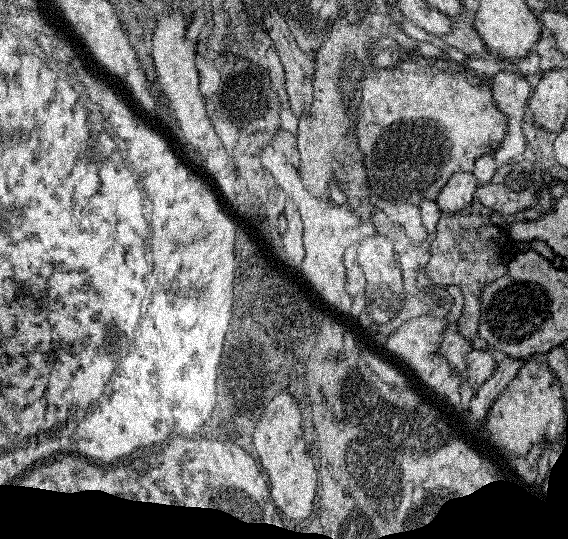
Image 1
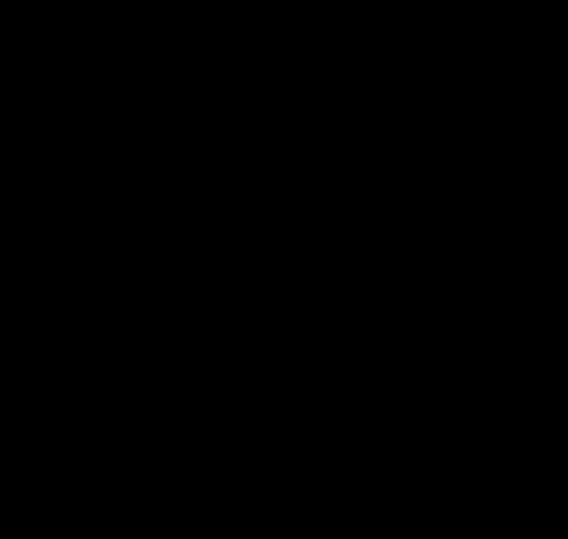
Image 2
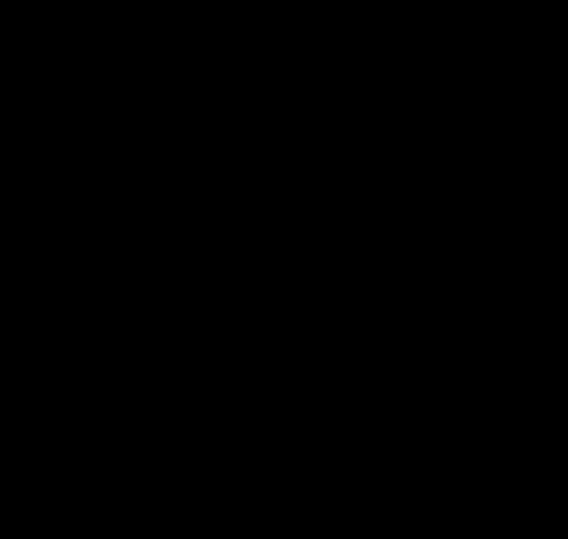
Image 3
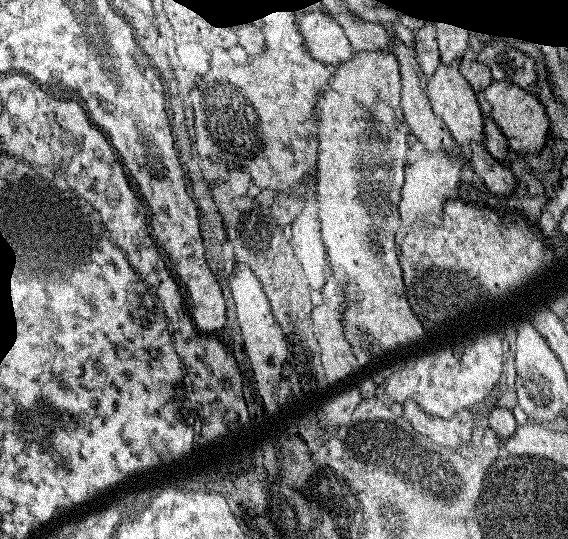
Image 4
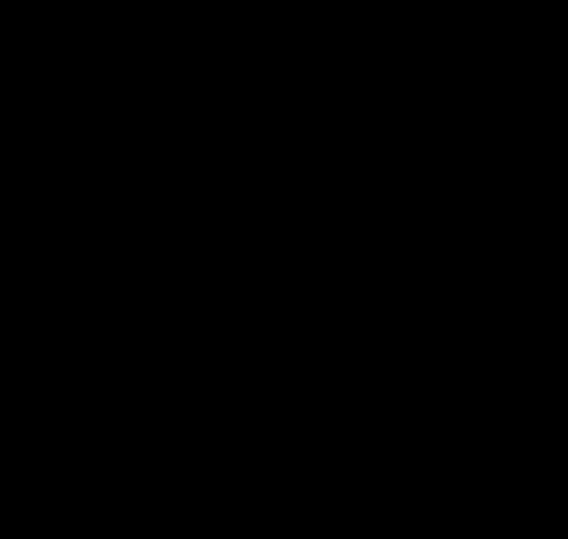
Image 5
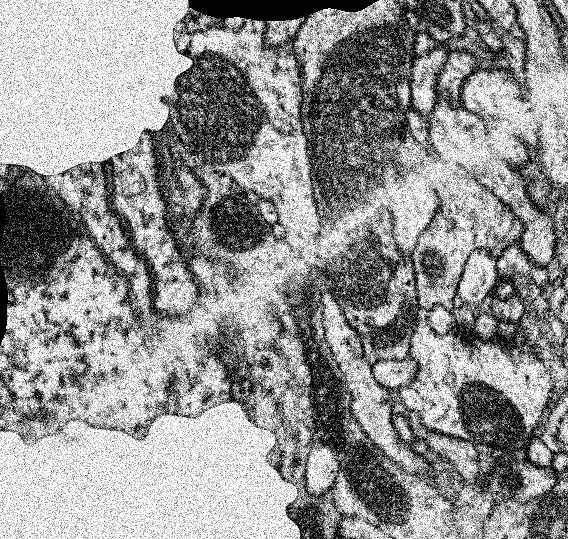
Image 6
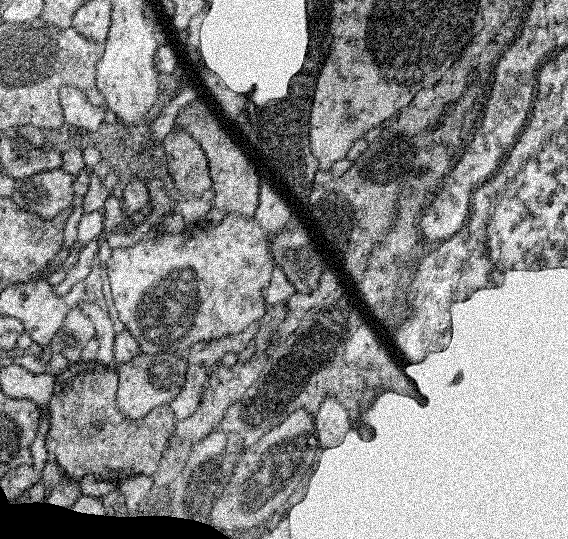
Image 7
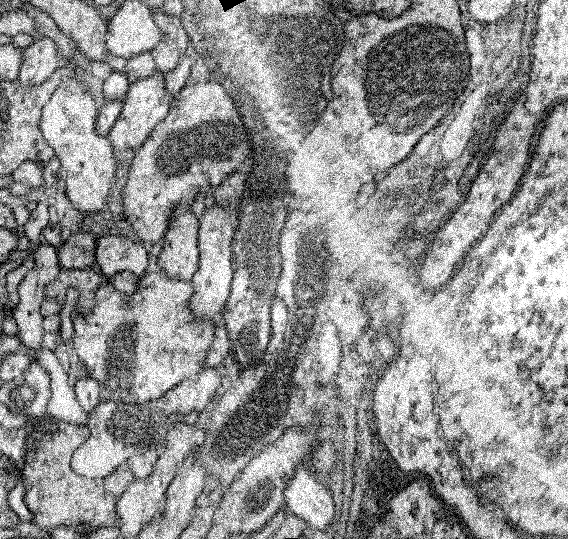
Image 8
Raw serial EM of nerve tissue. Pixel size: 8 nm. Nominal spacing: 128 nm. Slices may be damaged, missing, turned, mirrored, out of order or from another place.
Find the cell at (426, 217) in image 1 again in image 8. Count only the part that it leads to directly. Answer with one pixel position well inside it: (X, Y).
(202, 139)

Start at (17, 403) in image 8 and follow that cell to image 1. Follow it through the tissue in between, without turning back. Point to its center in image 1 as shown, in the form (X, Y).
(532, 311)

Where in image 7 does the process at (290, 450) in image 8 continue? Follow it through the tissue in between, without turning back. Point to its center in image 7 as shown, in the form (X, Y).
(267, 475)

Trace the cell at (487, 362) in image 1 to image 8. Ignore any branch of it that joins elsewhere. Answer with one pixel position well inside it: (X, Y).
(86, 389)

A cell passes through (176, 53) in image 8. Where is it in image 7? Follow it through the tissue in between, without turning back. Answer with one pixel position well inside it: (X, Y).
(189, 2)

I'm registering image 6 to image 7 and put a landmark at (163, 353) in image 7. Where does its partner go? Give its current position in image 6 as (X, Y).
(501, 461)

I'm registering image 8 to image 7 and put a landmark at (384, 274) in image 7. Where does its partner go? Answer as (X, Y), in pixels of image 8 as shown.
(366, 304)

